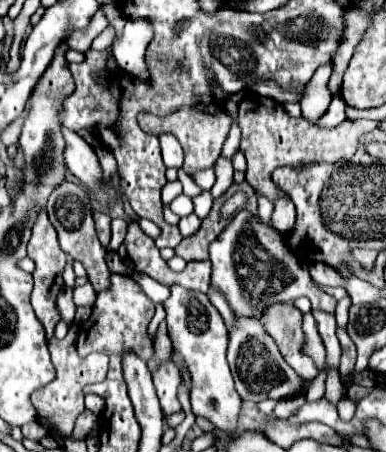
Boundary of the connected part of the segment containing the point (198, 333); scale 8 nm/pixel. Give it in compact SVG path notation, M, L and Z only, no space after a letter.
M180 285L170 287L170 297L164 301L168 335L174 347L184 355L188 371L192 375L192 413L208 419L228 435L236 429L236 417L242 405L234 389L234 379L230 375L226 363L226 345L228 345L228 329L216 311L216 307L208 301L208 297L200 291L188 291Z

